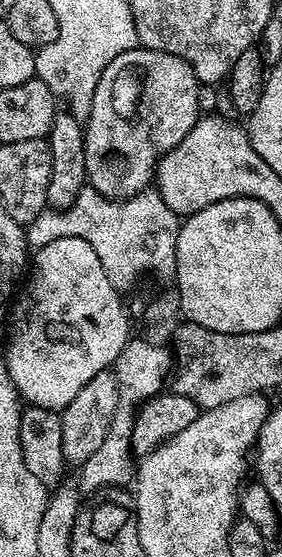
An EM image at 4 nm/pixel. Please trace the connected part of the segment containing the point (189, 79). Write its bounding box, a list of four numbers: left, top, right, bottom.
[83,47,202,199]

